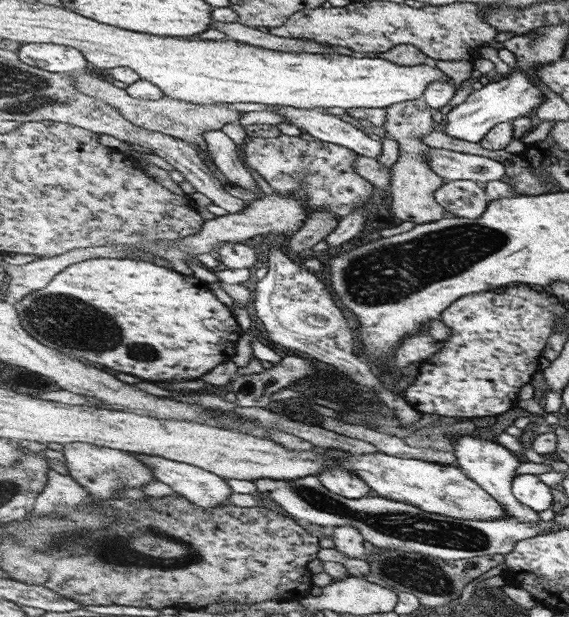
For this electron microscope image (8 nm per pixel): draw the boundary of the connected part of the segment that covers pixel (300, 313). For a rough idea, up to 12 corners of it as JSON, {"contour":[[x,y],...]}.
{"contour":[[278,247],[254,293],[270,340],[367,385],[400,425],[422,413],[354,354],[326,285]]}

